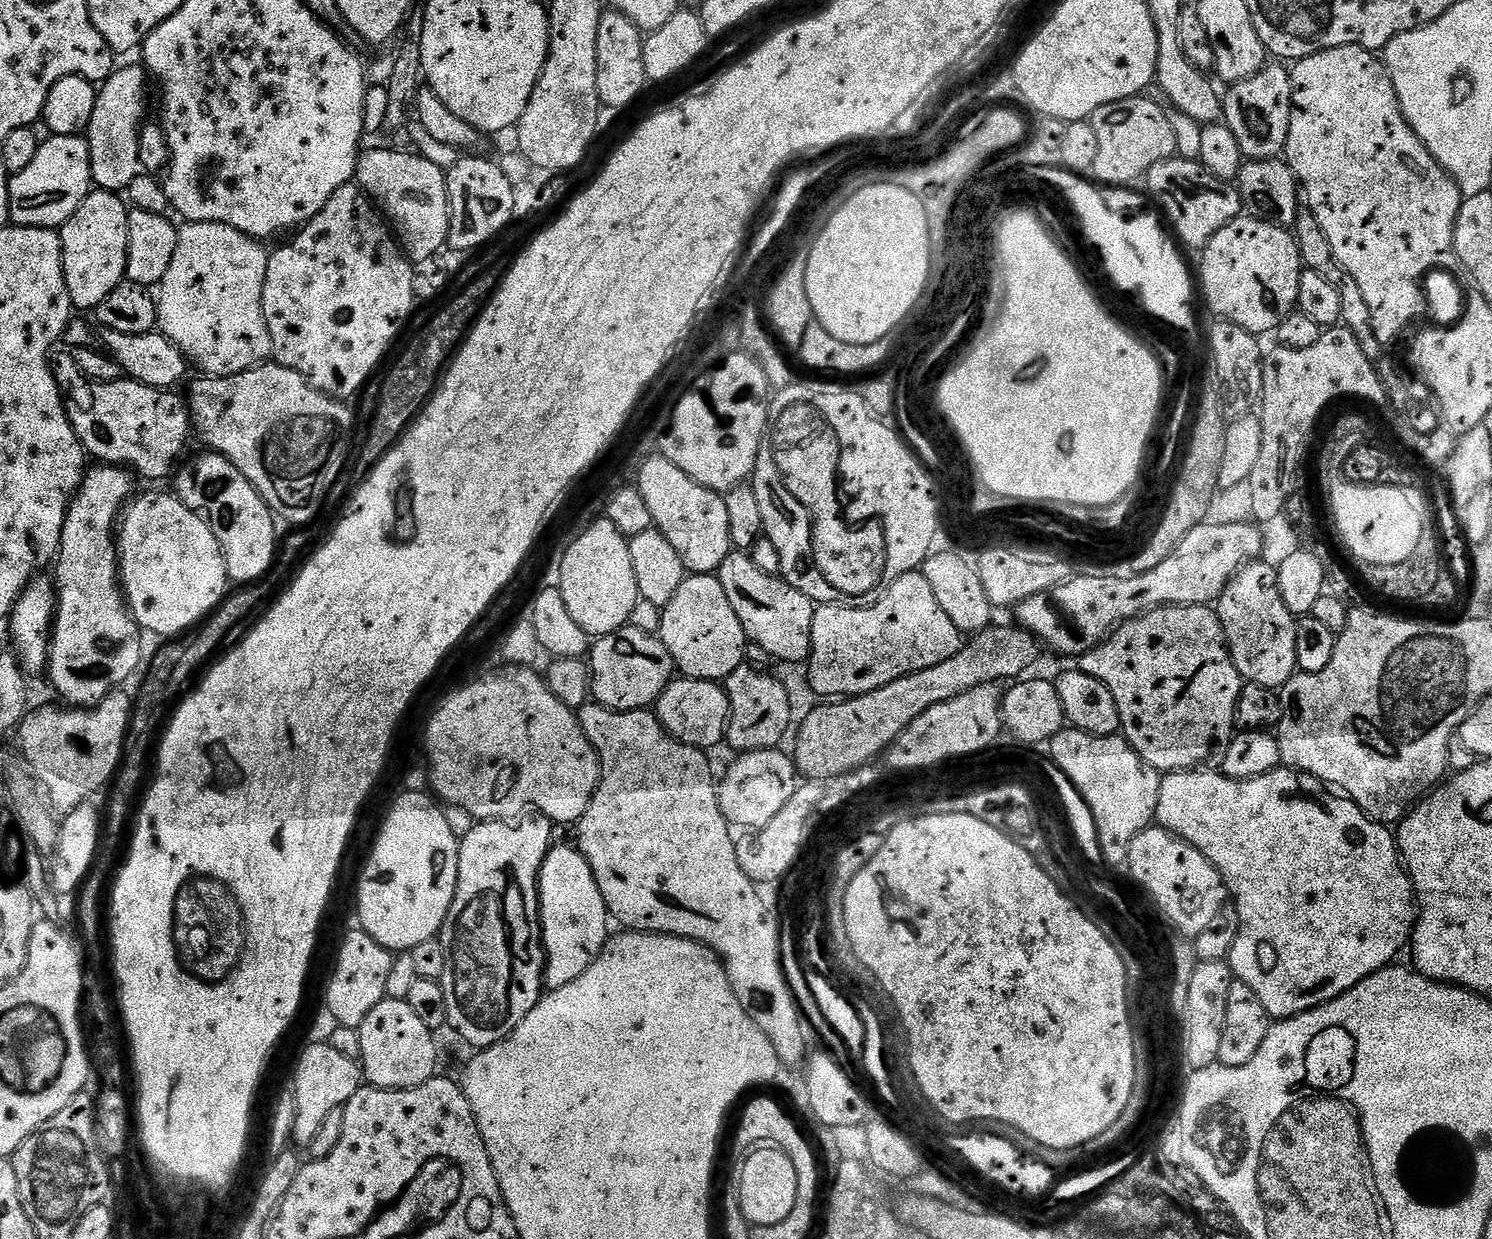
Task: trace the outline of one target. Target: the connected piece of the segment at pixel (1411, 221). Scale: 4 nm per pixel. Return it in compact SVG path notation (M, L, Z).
M1338 46L1334 50L1322 50L1313 56L1307 56L1305 60L1295 61L1291 65L1290 75L1292 77L1292 113L1290 114L1290 130L1288 131L1288 141L1284 147L1283 155L1286 157L1286 163L1292 167L1292 172L1296 176L1297 185L1302 189L1303 199L1306 201L1307 211L1314 214L1314 218L1318 218L1318 226L1322 226L1322 234L1326 234L1326 242L1330 242L1330 250L1334 250L1334 258L1346 270L1346 274L1350 274L1350 278L1354 278L1354 282L1358 282L1358 286L1362 290L1362 298L1366 298L1366 306L1370 306L1373 321L1388 320L1387 322L1395 322L1412 316L1412 312L1420 312L1420 299L1425 294L1416 292L1416 276L1420 276L1420 272L1424 272L1424 268L1430 266L1442 266L1444 260L1448 260L1450 253L1454 251L1452 243L1454 242L1454 225L1458 218L1458 210L1462 203L1462 193L1460 187L1456 185L1455 180L1444 171L1444 167L1436 161L1430 154L1430 150L1426 150L1426 146L1418 138L1418 134L1414 134L1414 130L1404 121L1404 116L1400 113L1400 103L1396 97L1394 90L1394 82L1390 78L1388 69L1384 67L1383 59L1377 53L1367 52L1366 49L1354 46Z

